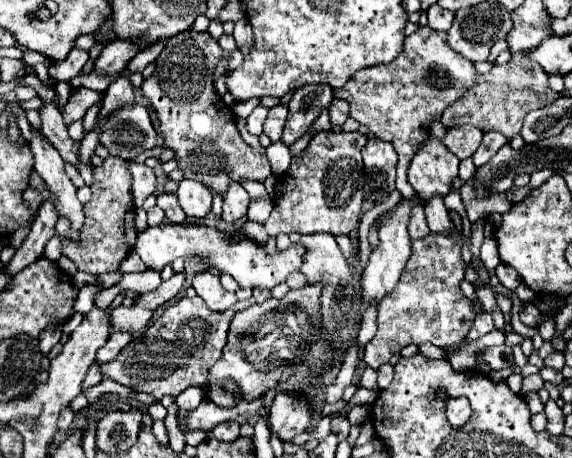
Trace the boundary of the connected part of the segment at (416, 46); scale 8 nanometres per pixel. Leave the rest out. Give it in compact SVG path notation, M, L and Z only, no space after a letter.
M425 25L405 39L405 49L395 61L387 65L365 67L363 71L357 71L341 89L333 91L337 99L345 99L351 105L351 117L355 121L365 125L377 139L393 143L399 155L397 191L403 199L411 199L415 203L415 211L411 211L407 225L411 239L423 239L431 233L423 205L417 203L417 193L411 183L407 183L411 155L415 155L415 151L429 139L429 125L441 119L441 113L451 103L461 99L471 89L471 85L475 85L477 75L479 73L471 61L447 47L445 31L435 31Z

